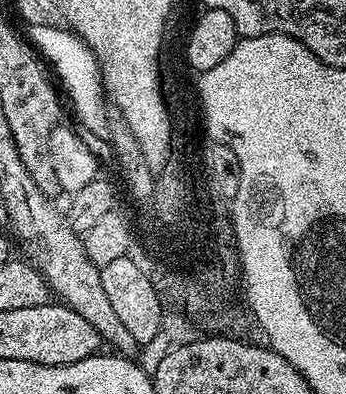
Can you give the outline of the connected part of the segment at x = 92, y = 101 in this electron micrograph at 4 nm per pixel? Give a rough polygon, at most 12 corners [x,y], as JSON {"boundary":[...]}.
{"boundary":[[29,25],[78,126],[107,143],[93,51],[64,27]]}

